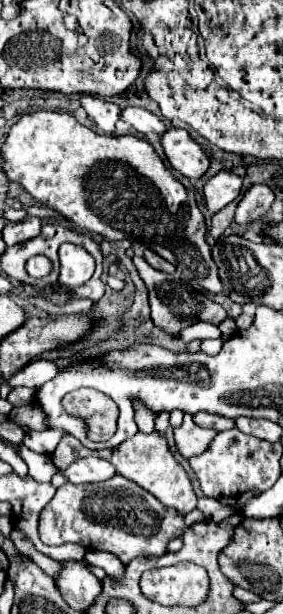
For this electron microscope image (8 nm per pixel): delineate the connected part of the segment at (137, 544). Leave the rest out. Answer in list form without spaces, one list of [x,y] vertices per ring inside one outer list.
[[[122,475],[102,483],[66,483],[56,489],[56,495],[38,517],[38,533],[46,545],[78,543],[84,549],[114,553],[126,565],[140,555],[164,555],[168,541],[176,535],[182,535],[184,529],[184,517],[176,513],[176,509],[160,505],[156,497]]]

